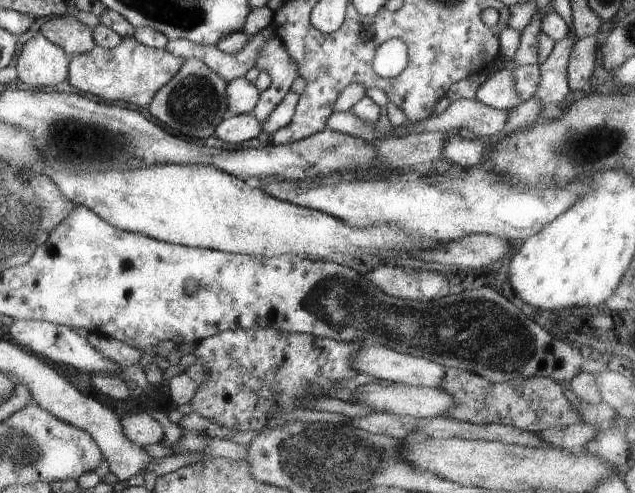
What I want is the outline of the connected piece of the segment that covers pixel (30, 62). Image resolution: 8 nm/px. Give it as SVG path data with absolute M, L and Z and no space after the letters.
M37 33L23 43L19 54L17 54L16 77L31 88L55 86L68 78L68 63L71 58L70 53L66 53L65 50L53 45L40 33Z

